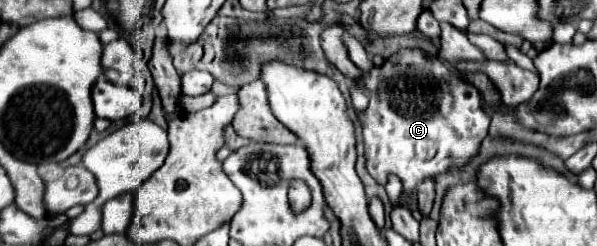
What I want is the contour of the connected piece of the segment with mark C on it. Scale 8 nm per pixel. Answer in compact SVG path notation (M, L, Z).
M421 53L437 69L435 75L403 73L395 79L379 77L373 93L375 105L369 105L367 111L357 115L363 127L365 167L369 175L379 185L387 185L389 175L397 175L405 197L415 193L425 179L471 163L479 153L491 123L489 115L481 109L479 91L459 79L453 71L443 69L435 55Z

